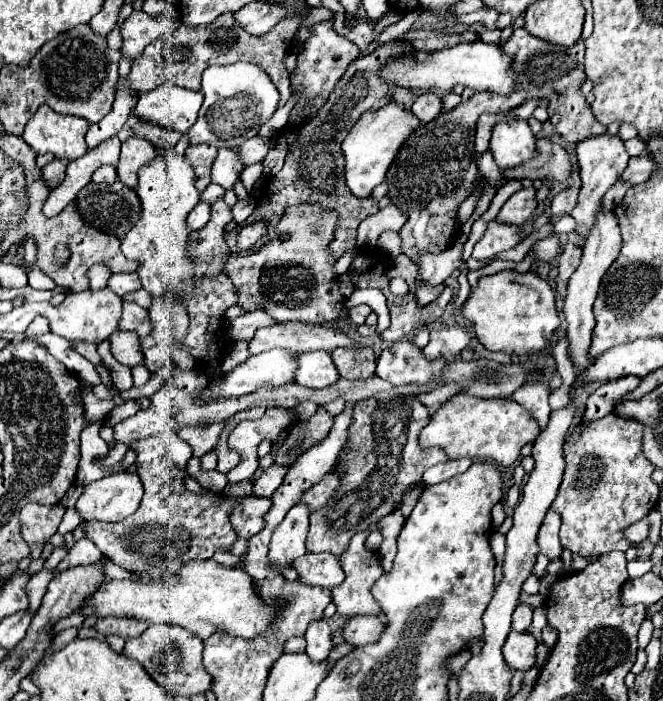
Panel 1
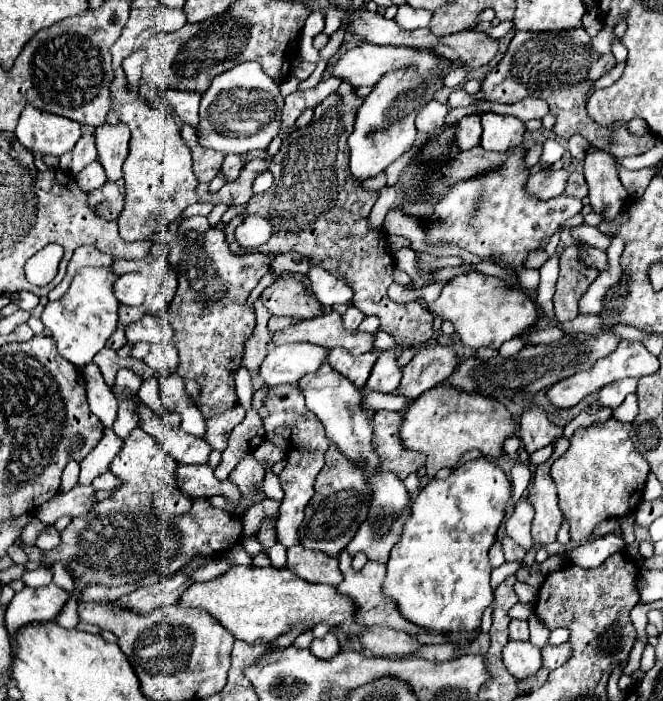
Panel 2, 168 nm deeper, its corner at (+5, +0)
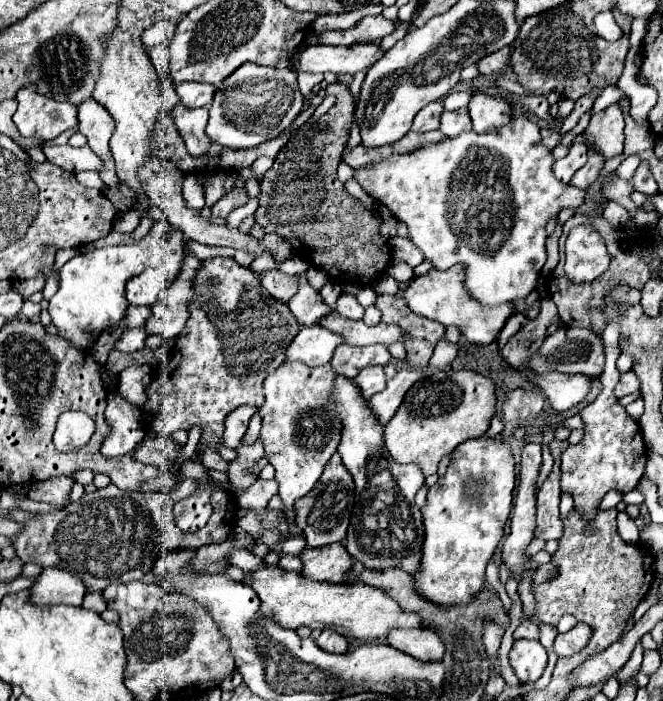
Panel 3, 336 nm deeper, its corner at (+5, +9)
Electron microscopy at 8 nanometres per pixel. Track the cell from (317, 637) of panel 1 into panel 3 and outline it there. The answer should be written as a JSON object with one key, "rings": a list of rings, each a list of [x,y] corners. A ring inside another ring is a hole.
{"rings":[[[322,630],[322,634],[318,636],[316,644],[326,650],[326,652],[334,652],[334,654],[344,654],[348,650],[348,642],[344,636],[336,634],[334,630]]]}

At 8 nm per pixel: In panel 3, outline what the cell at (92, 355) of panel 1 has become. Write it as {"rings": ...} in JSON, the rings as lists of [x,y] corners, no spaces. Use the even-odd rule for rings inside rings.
{"rings":[[[212,448],[202,450],[202,458],[200,458],[200,462],[202,462],[206,468],[220,470],[220,472],[226,472],[226,466],[228,466],[228,462],[222,460],[222,456],[220,456],[216,450],[212,450]]]}

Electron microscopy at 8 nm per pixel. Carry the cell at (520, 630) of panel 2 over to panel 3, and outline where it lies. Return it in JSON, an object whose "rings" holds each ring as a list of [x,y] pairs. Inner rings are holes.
{"rings":[[[522,622],[518,628],[516,628],[516,632],[514,632],[514,638],[516,640],[520,640],[520,638],[534,638],[534,640],[538,640],[538,636],[540,636],[540,628],[538,628],[538,624],[534,624],[534,622]]]}

